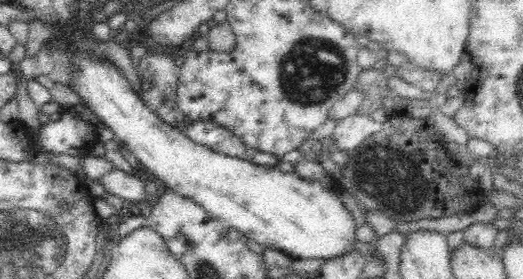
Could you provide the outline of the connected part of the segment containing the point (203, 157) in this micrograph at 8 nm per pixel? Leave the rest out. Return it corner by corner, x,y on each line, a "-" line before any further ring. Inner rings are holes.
68,54
71,58
71,64
73,65
73,82
75,86
73,86
72,90
77,92
80,96
80,101
83,101
89,110
93,111
97,119
99,121
103,121
105,123
105,127
110,128
114,132
114,136
116,139
120,139
126,146
126,148
134,154
135,158
138,162
145,166
151,174
154,174
158,180
162,180
167,184
169,190
173,190
182,194
183,196
188,196
193,202
200,204
211,216
218,218
219,220
225,222
229,226
235,228
244,234
247,238
252,238
255,242
259,242
261,246
265,249
276,249
279,250
289,257
293,258
293,260
297,259
333,259
337,256
342,256
347,252
354,251
353,242
355,242
355,220
351,215
351,212
343,206
341,203
341,199
339,199
340,194
336,192
332,188
332,185
329,183
325,183
324,181
317,180
305,180
294,173
285,173
281,172
281,169
275,169
271,166
263,166
255,164
248,160
241,160
235,158
233,156
227,156
223,153
215,152
201,144
194,143
193,140
189,139
187,135
181,130
181,128
172,127
169,124
166,124
163,120
160,120
153,112
150,112
142,102
141,97
137,97
137,93
133,91
131,85
129,85
129,81
121,75
119,69
117,67
113,67
113,63
107,61
101,61
101,59
90,58
88,54
81,54
81,56
76,56
75,54

